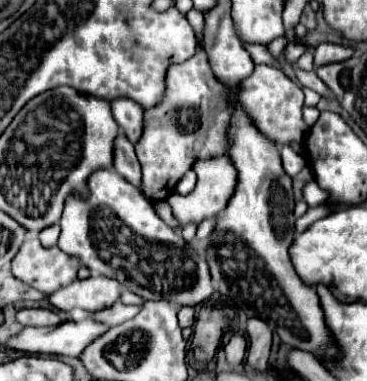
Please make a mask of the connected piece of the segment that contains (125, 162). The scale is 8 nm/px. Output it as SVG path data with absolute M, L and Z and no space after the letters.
M118 135L116 139L116 151L114 151L114 171L124 177L128 183L140 189L142 183L142 173L140 173L140 163L134 153L134 145L126 141L124 135Z

